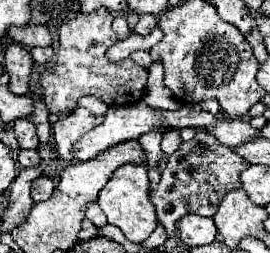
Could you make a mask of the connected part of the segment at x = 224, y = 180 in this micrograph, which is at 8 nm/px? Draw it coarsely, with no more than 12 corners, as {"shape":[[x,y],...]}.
{"shape":[[205,130],[183,142],[151,194],[175,236],[213,216],[249,164]]}

